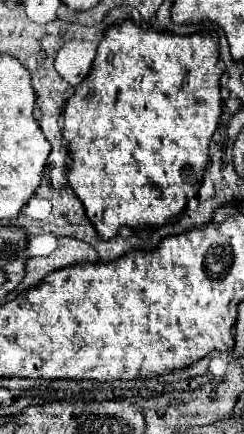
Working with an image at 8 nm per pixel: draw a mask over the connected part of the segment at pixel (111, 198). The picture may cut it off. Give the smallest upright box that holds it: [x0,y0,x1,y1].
[64,20,222,238]

